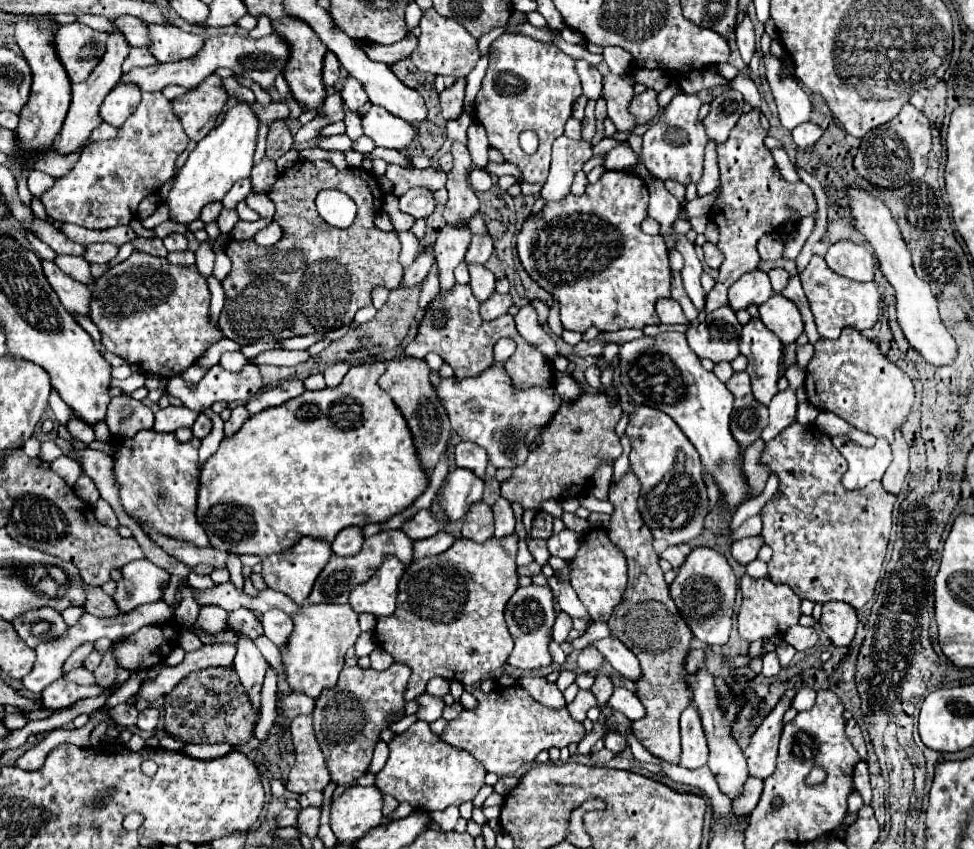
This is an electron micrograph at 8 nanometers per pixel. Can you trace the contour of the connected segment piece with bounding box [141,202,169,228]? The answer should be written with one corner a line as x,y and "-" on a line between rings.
161,202
159,208
157,208
149,218
145,218
141,224
143,224
145,228
153,228
153,226
165,222
165,220
169,220
169,206
167,206
167,202

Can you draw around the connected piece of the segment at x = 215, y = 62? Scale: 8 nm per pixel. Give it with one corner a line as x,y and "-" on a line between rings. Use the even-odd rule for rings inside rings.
277,34
253,40
253,38
245,38
245,36
213,36
209,40
205,40
203,48
199,54
195,54
193,58
187,60
179,60
179,62
165,62
165,64
153,64
147,68
133,68
127,76
121,78
121,82
129,82
129,84
137,84
141,88
141,92
157,92
163,90
165,86
171,84
179,84
183,88
195,88
197,84
201,84
209,74
213,74
219,66
229,68
233,74
241,76
241,78
251,78
253,82
257,82
263,90
269,90
275,82
275,78
279,74
283,74
287,62
291,56
291,46

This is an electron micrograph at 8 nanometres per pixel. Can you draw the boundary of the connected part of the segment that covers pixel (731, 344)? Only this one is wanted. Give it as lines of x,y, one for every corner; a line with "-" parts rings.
725,306
707,314
705,322
691,324
687,330
687,342
699,358
709,358
713,362
735,360
739,356
741,324
735,312

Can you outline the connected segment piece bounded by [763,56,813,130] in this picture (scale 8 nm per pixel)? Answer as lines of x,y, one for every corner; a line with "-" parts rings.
765,56
763,62
765,62
765,76
769,80
769,86
773,90
773,96
779,108
781,126
785,126
787,130
793,130
795,126
809,122
811,112
813,112
809,94
803,92
797,80
793,80
781,70
779,58

